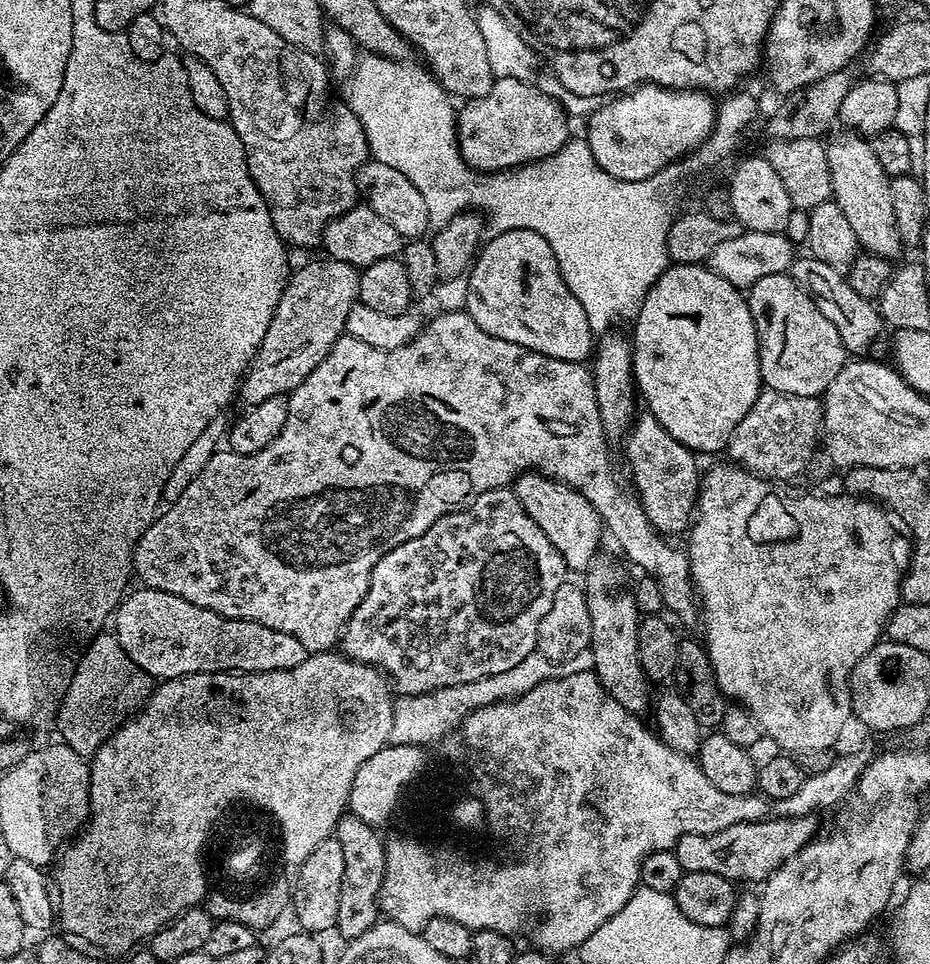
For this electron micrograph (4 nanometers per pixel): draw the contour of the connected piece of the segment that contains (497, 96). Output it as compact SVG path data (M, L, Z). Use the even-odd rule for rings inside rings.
M497 78L490 94L469 100L464 109L459 109L456 137L464 160L472 168L479 172L506 172L534 160L545 160L570 138L563 106L534 85L518 78Z

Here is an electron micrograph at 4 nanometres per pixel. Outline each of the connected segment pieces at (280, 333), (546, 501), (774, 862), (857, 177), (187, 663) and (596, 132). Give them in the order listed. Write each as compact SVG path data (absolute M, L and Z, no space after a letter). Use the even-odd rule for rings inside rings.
M323 259L312 260L289 275L288 284L282 290L282 298L278 298L274 318L270 318L270 326L266 326L266 338L262 338L260 349L245 372L244 379L240 381L238 400L244 403L245 409L258 406L258 402L266 402L266 398L287 397L298 386L302 386L302 382L306 382L306 378L314 374L326 354L330 354L334 342L338 342L338 338L345 335L346 318L360 299L361 269L346 261Z
M529 470L515 480L514 491L526 514L530 514L530 518L534 518L538 526L542 526L542 534L546 534L546 538L554 542L554 548L562 554L569 569L587 569L593 563L591 560L600 548L602 525L594 506L586 502L586 498L577 488L566 486L562 481L544 476L541 472Z
M815 815L781 816L754 822L741 822L714 834L686 834L674 849L678 862L685 872L709 872L722 874L722 878L733 882L739 880L768 879L782 862L794 858L817 835Z
M841 131L841 136L836 136L824 150L824 159L828 162L828 177L832 183L832 200L846 216L846 222L850 224L850 230L854 230L856 243L865 253L873 256L893 258L902 249L902 241L896 229L894 210L890 206L890 190L888 189L890 178L878 166L878 158L874 158L874 150L871 143L865 137L851 131Z
M137 587L129 591L114 613L114 635L116 641L126 650L130 662L138 666L153 681L177 680L186 674L199 672L265 672L266 670L290 670L305 660L309 652L290 634L282 630L270 630L270 626L262 626L249 620L231 620L225 616L214 614L214 610L206 610L202 606L194 606L194 602L186 602L186 598L178 598L174 594L166 594L166 590Z
M642 84L609 99L588 120L586 139L598 166L619 180L651 180L667 164L679 161L703 144L716 124L717 105L703 90L660 88Z

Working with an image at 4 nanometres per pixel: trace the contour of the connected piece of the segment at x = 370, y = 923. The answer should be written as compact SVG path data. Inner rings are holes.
M345 814L336 823L334 838L342 846L342 852L346 858L346 874L344 885L340 896L340 909L336 919L338 932L344 935L345 941L358 938L366 934L378 923L378 917L382 912L381 888L384 882L384 871L386 870L386 847L385 841L380 841L380 836L373 825L363 821L362 818Z

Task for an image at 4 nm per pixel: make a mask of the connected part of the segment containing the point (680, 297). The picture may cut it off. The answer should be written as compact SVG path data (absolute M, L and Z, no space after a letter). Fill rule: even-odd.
M672 264L661 274L656 285L646 294L640 311L634 317L634 323L636 323L636 329L630 332L630 339L634 349L632 354L632 374L638 389L639 399L642 401L643 407L644 404L648 407L645 408L647 415L658 418L658 422L662 422L662 426L666 430L666 434L670 434L670 438L682 442L682 446L686 446L694 453L723 453L728 447L738 422L742 422L742 418L746 418L750 406L754 406L754 402L762 391L762 381L760 379L760 343L756 337L754 318L748 309L745 293L730 282L726 282L726 278L718 278L718 274L711 272L704 264Z

